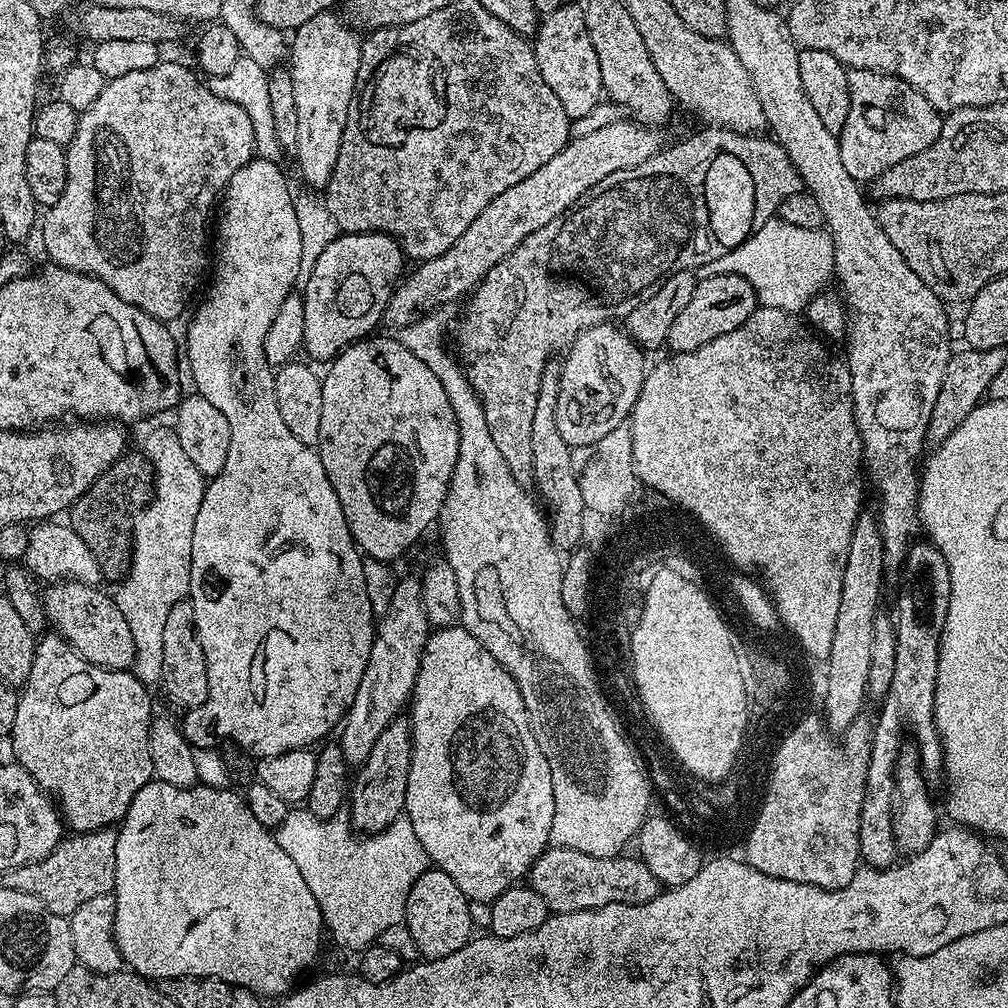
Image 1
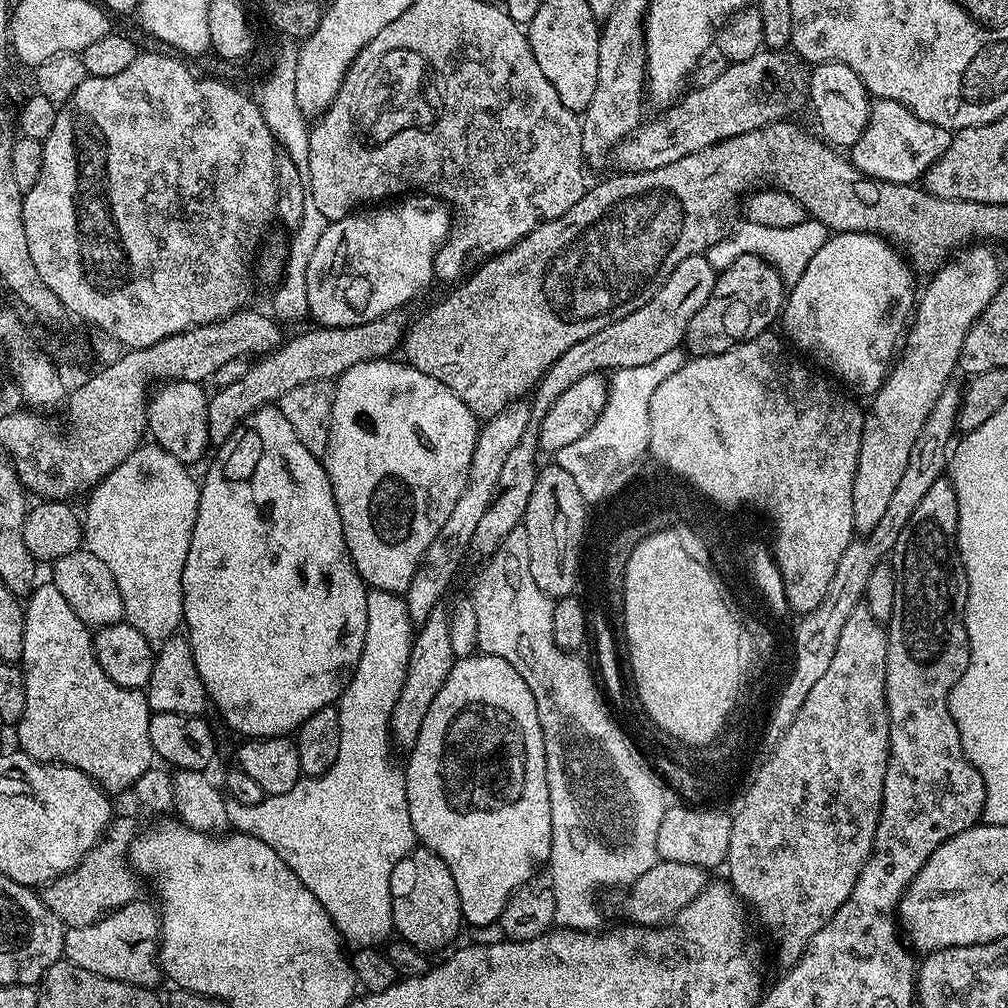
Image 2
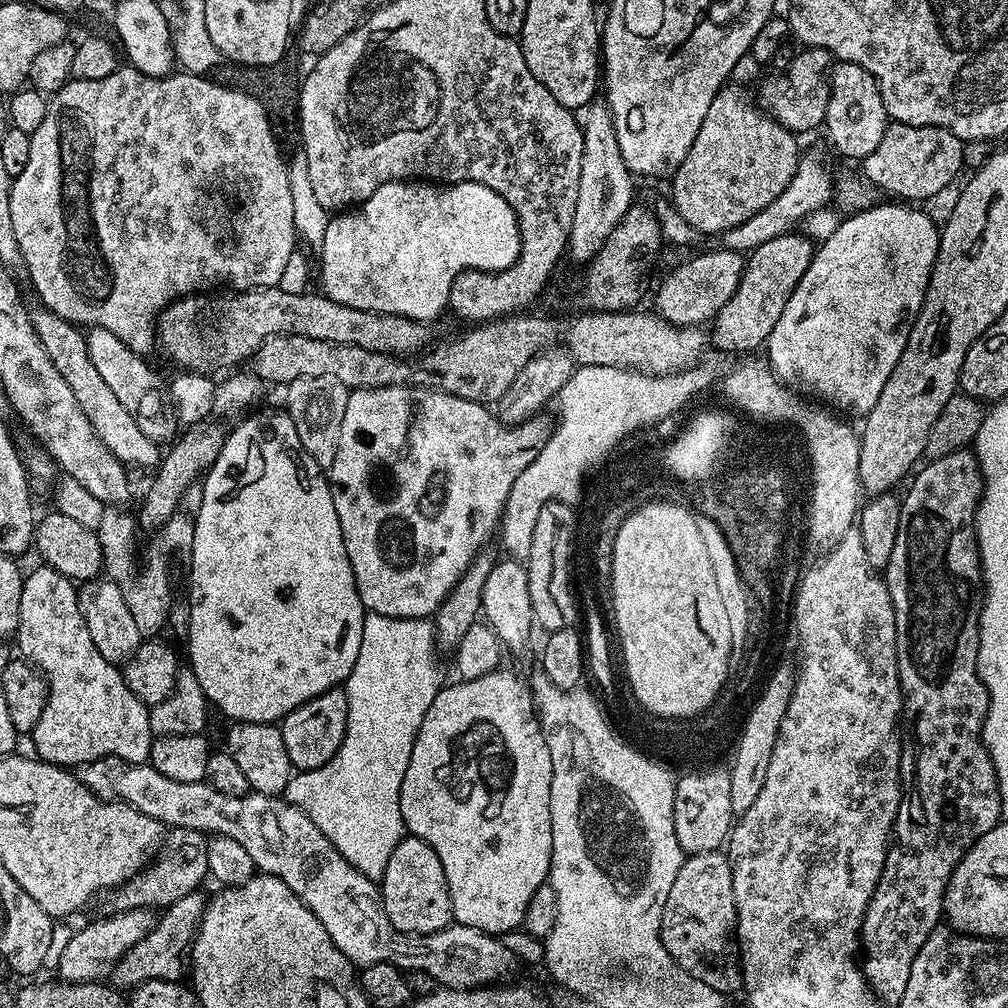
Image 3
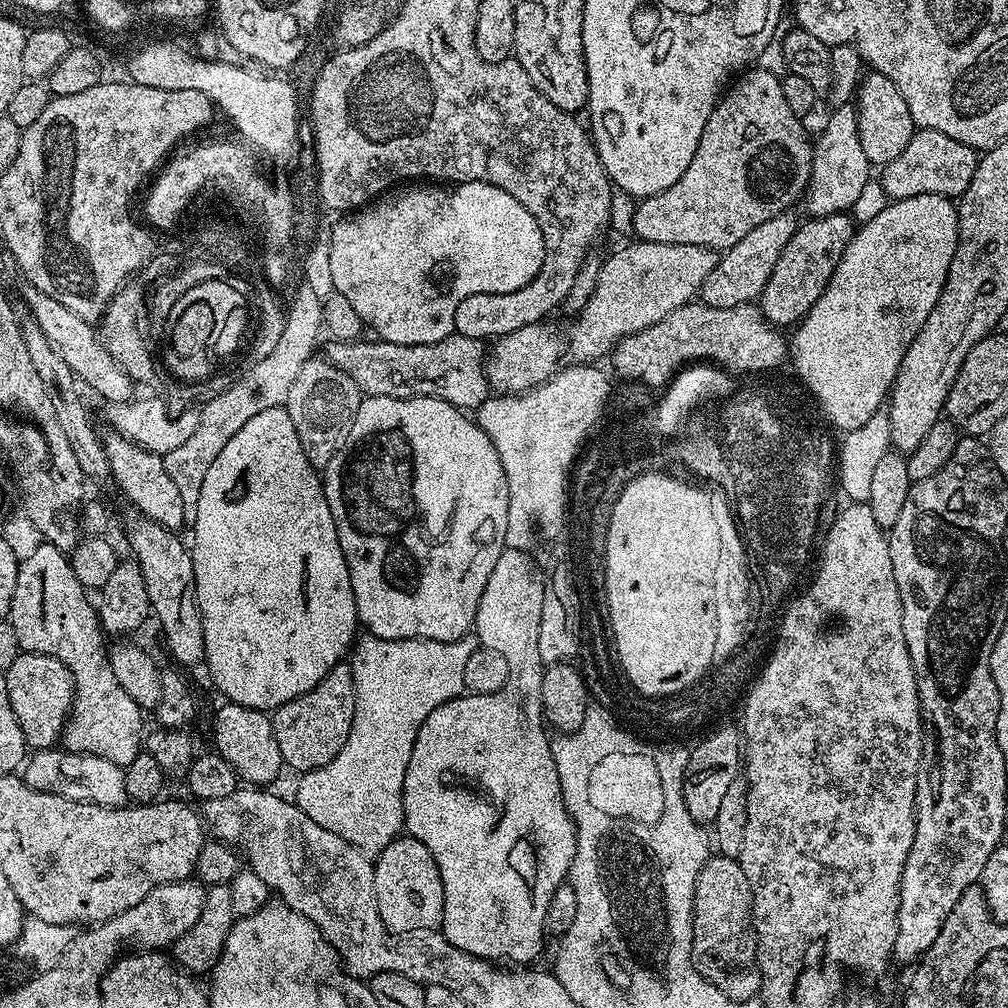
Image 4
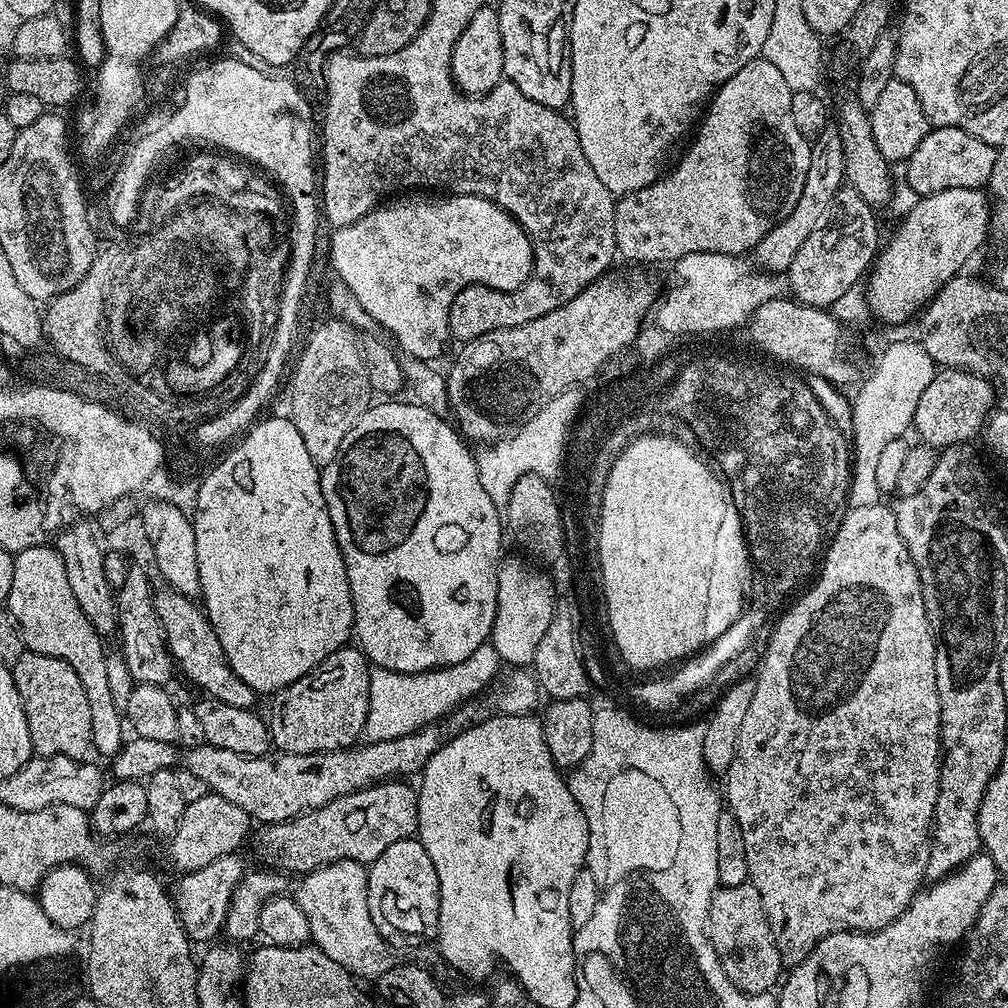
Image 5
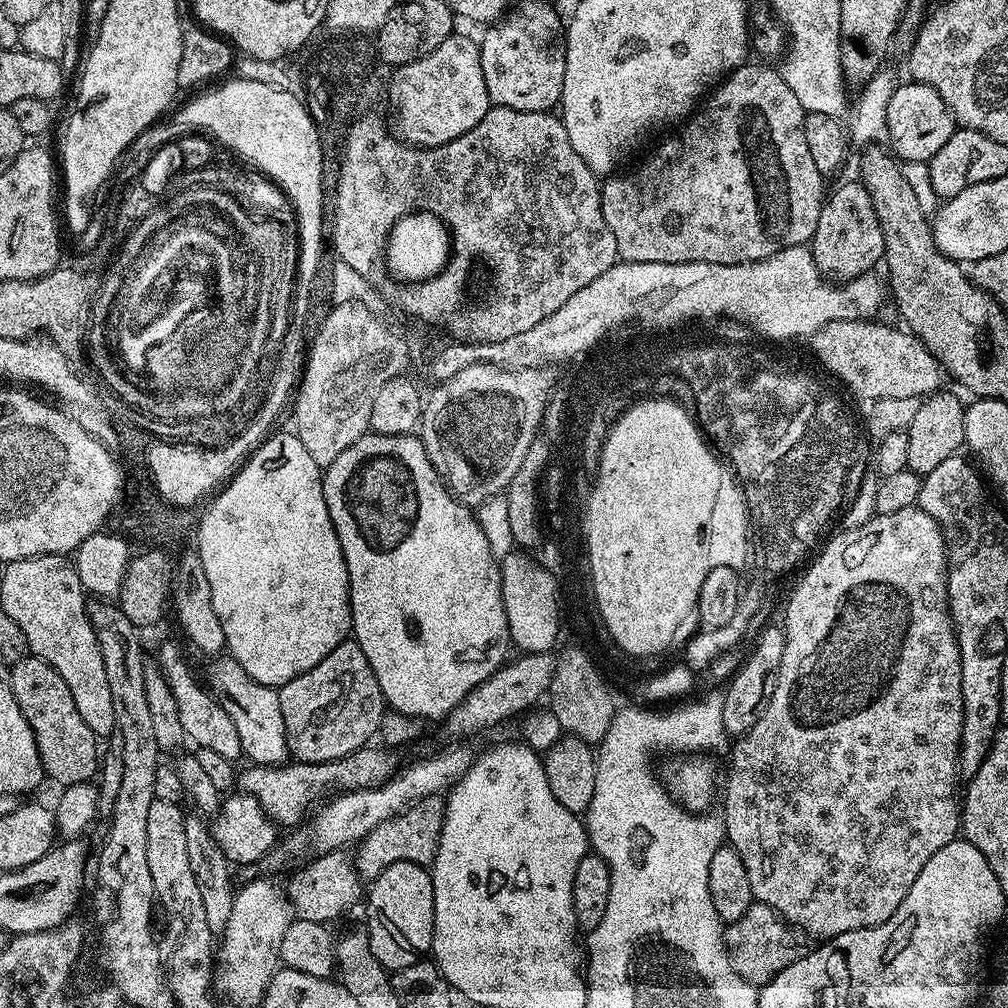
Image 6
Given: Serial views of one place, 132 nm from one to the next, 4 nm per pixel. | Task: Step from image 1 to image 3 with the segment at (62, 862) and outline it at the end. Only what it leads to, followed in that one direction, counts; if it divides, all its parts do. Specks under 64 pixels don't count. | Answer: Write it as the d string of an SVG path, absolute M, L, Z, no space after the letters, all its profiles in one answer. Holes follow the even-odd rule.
M174 828L165 835L164 842L160 846L159 852L156 853L154 859L149 863L147 868L143 868L138 875L127 880L126 883L115 889L116 896L115 907L120 910L134 910L135 908L150 908L153 910L163 910L168 908L174 902L178 902L178 898L182 898L186 894L197 891L201 887L203 880L209 879L208 863L206 862L206 850L208 849L209 837L205 833L198 830L190 830L189 828Z

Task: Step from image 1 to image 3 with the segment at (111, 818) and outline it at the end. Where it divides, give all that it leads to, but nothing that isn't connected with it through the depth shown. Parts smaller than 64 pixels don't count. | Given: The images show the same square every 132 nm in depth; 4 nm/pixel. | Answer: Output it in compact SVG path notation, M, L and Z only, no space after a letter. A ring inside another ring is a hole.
M47 566L39 567L25 575L18 630L14 637L18 652L20 647L19 655L35 665L48 681L46 710L42 710L42 718L38 718L38 726L34 726L30 734L30 740L36 747L35 755L47 764L61 766L89 764L91 760L103 756L117 756L129 760L131 764L145 763L154 739L148 721L149 709L128 689L123 671L117 665L106 662L102 654L98 654L98 646L94 646L94 638L90 638L90 630L86 630L86 622L78 606L77 585L58 574L58 570Z

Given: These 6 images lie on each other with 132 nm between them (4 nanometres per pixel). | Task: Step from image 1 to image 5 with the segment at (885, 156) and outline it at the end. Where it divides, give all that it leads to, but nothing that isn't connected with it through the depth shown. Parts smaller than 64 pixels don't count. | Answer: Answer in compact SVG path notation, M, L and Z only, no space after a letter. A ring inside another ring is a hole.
M954 126L945 128L933 127L918 142L918 150L910 154L907 161L909 186L917 197L938 194L942 190L958 190L959 188L983 189L988 183L990 174L994 174L997 145L982 142L982 138L974 138L974 134L966 134L966 130L958 130Z

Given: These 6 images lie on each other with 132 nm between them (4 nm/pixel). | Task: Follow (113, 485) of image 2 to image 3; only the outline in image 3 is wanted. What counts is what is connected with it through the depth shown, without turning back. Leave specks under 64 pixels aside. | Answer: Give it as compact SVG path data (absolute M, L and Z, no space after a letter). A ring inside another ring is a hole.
M108 510L101 518L100 527L95 529L95 533L102 546L103 571L107 579L113 580L122 590L122 598L126 598L126 606L130 606L130 615L134 617L141 637L152 638L160 634L168 620L168 611L172 608L172 588L168 585L168 572L164 569L164 563L168 560L167 552L173 548L176 552L191 553L194 542L193 517L177 514L164 524L155 537L156 553L141 566L137 576L132 573L132 567L136 564L137 521L132 516L128 517L124 510Z

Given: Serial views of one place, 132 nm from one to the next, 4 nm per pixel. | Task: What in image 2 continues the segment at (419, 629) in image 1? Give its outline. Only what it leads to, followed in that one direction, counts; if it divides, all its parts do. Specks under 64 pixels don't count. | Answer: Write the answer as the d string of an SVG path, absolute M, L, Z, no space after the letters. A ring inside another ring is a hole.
M521 398L512 404L507 404L498 414L487 417L481 423L484 424L481 428L479 425L474 436L474 454L466 486L462 494L458 494L458 502L454 502L450 518L442 522L442 530L438 530L434 542L430 542L426 554L420 559L418 570L406 593L408 617L412 619L413 625L420 625L441 603L440 599L447 592L456 570L464 560L464 551L466 553L469 551L474 530L478 530L482 514L486 514L494 498L494 486L498 486L498 474L502 471L502 465L510 455L510 450L518 446L522 434L526 432L526 422L530 422L530 404L527 399Z

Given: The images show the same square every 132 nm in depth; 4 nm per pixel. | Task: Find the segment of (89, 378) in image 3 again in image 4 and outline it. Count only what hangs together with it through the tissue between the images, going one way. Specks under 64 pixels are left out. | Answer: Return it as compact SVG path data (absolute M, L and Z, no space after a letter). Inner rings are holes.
M111 434L103 437L103 445L106 458L109 460L109 470L112 472L111 479L115 487L118 486L124 491L128 498L127 503L137 508L146 518L150 518L163 528L180 530L185 527L183 518L183 504L178 489L174 486L173 479L166 472L163 455L155 452L148 452L133 440L125 436Z

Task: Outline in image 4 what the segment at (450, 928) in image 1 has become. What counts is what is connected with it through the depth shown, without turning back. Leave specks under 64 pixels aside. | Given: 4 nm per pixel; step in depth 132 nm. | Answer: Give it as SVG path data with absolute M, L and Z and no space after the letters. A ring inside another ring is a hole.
M401 834L383 848L374 860L374 890L378 898L378 914L382 914L382 922L392 932L430 932L440 928L440 919L444 909L444 891L442 890L442 874L438 874L438 862L434 862L434 854L407 834Z

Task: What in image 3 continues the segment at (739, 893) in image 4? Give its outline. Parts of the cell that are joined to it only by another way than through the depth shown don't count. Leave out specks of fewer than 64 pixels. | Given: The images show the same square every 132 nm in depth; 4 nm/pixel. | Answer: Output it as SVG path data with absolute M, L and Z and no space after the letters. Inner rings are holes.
M723 851L697 852L685 859L684 865L678 870L678 878L674 878L674 886L670 886L670 894L662 910L660 937L662 946L672 955L681 972L685 972L692 979L710 986L721 994L739 993L743 989L740 943L736 941L736 903L732 863Z

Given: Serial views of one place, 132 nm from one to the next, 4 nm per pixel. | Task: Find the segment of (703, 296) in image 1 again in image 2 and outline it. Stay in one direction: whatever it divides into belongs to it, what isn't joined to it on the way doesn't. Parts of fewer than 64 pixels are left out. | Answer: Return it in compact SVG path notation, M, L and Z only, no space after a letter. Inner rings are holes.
M742 254L742 258L734 258L734 262L730 262L727 270L717 275L714 290L710 294L710 298L706 298L706 306L702 306L702 310L698 310L698 314L694 314L694 318L690 318L690 326L686 330L683 342L687 355L695 358L722 354L735 344L741 344L758 334L769 331L773 327L772 323L775 320L777 323L778 317L781 315L785 299L786 285L784 279L776 271L775 264L770 264L754 254Z

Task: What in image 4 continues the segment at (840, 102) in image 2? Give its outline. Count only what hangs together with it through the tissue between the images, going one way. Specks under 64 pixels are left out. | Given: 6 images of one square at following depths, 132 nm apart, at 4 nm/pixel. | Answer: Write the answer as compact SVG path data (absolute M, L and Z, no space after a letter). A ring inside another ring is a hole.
M869 71L859 81L854 93L854 103L858 114L858 138L862 138L862 154L866 154L868 163L883 166L894 162L894 158L898 158L898 154L906 150L910 138L918 130L914 118L910 118L906 98L898 94L898 86L894 86L894 82L890 82L890 78L886 78L881 72Z

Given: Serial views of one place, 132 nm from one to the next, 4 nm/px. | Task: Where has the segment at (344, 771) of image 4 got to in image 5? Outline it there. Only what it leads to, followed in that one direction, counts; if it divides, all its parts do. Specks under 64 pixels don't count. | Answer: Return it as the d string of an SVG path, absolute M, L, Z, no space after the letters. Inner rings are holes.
M490 642L478 646L478 650L474 650L466 662L445 668L432 668L429 672L402 674L373 667L370 678L370 710L366 716L363 739L368 742L397 740L406 734L422 730L435 720L443 720L461 704L479 697L476 695L488 683L489 687L501 670L500 651Z

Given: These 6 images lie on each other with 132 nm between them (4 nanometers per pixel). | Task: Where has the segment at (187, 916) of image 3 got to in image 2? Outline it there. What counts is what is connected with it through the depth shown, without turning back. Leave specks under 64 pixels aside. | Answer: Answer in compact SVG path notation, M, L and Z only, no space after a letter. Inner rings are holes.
M143 898L107 912L101 920L90 922L90 926L64 929L63 959L74 966L82 966L82 970L90 970L90 974L143 988L155 989L156 983L162 980L159 951L160 914L155 903L147 904Z

